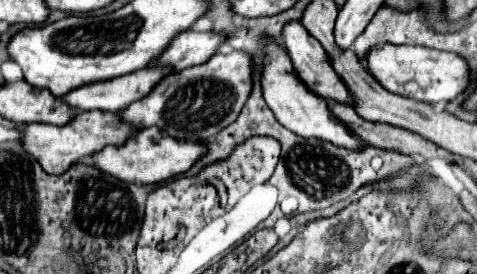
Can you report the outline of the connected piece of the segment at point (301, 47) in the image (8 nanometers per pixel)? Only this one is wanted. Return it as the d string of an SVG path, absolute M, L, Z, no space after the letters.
M288 21L282 29L282 43L296 67L298 77L320 97L324 99L334 99L340 103L352 103L348 87L344 85L344 81L336 75L336 71L332 69L330 63L326 63L326 51L320 43L316 43L316 39L312 39L312 35L308 35L306 27L300 21Z

